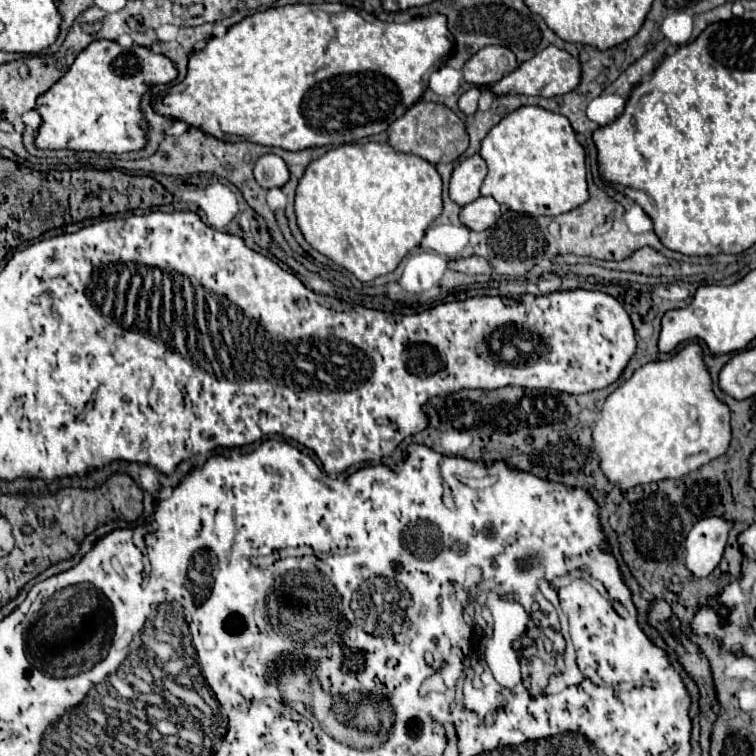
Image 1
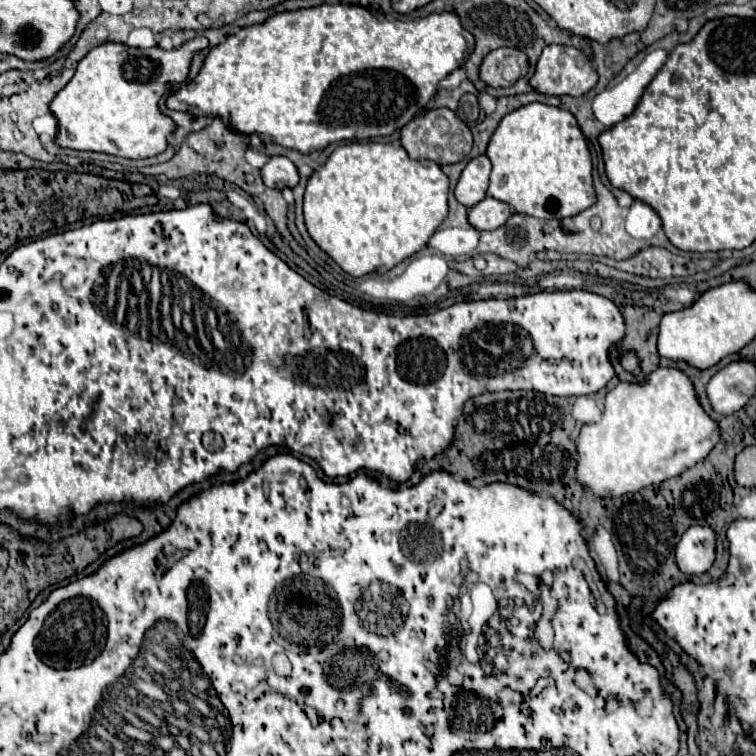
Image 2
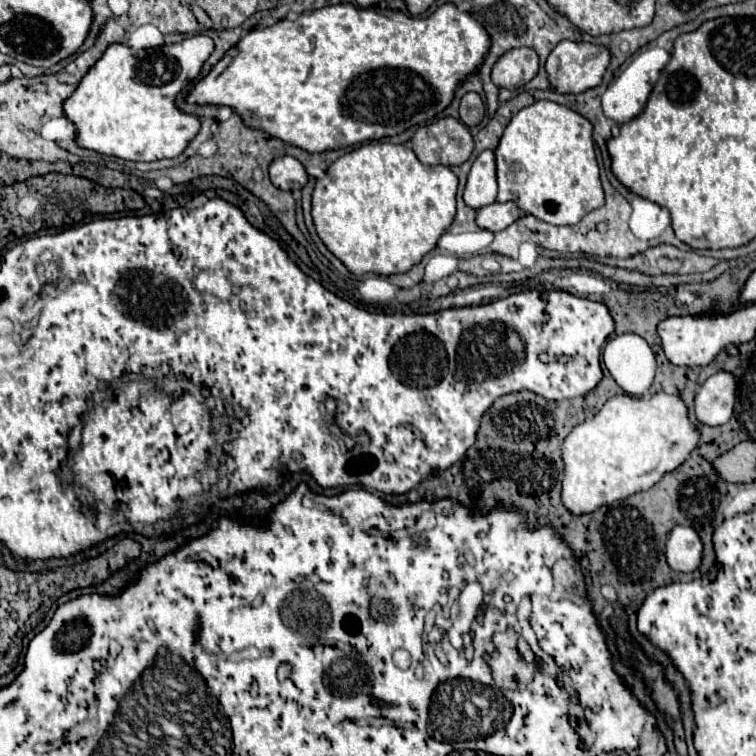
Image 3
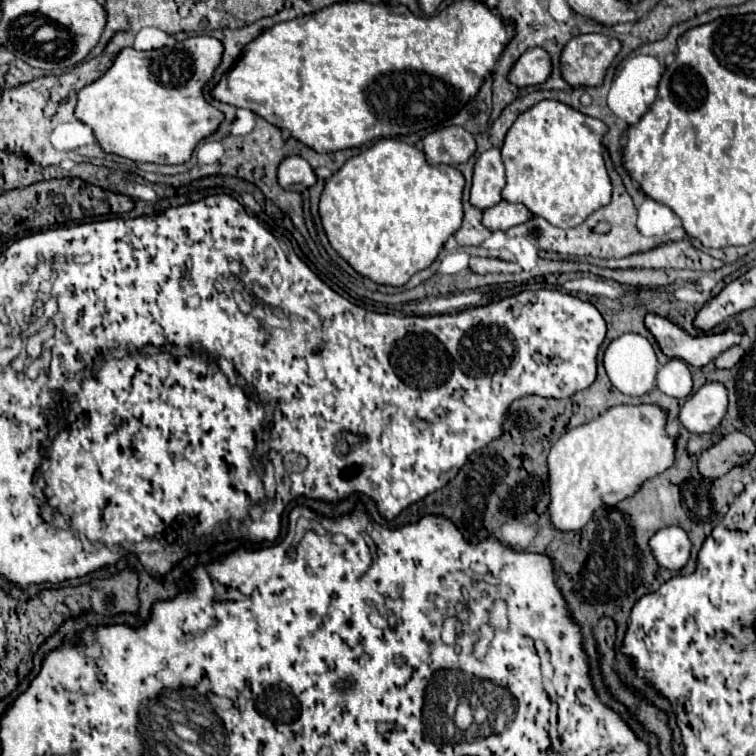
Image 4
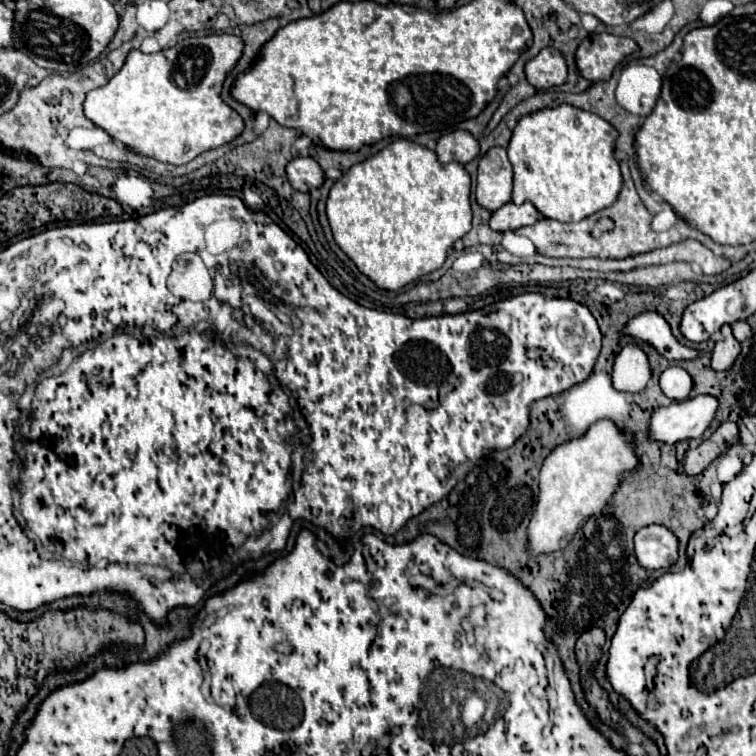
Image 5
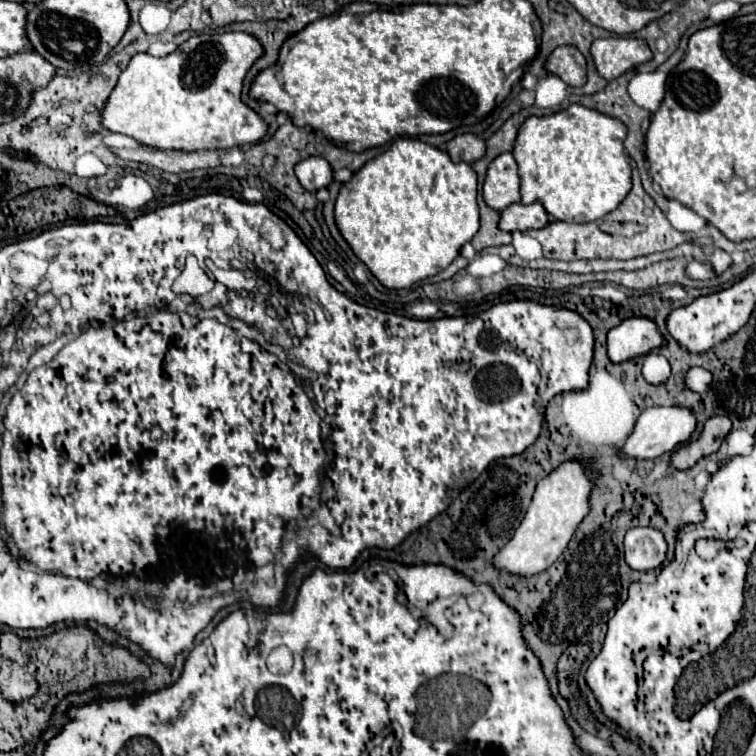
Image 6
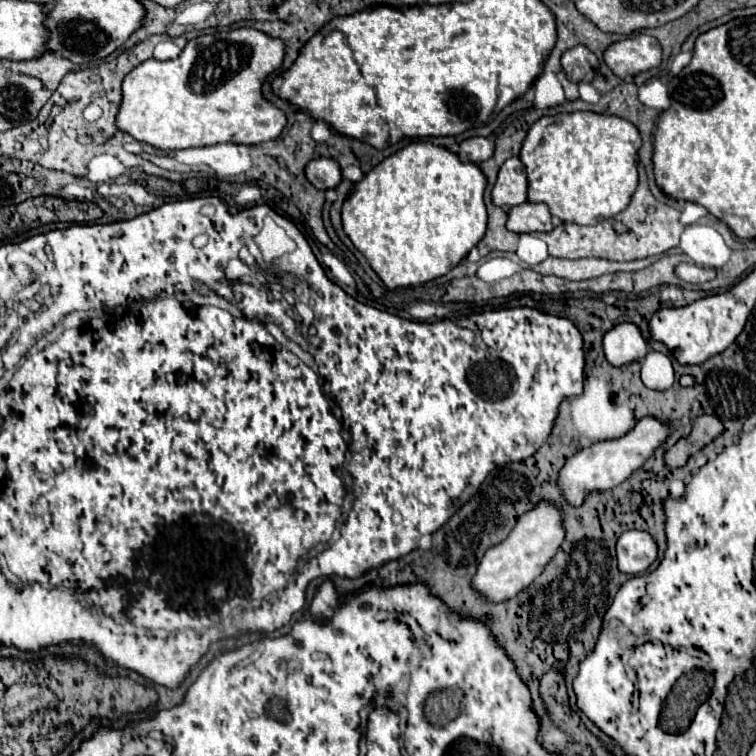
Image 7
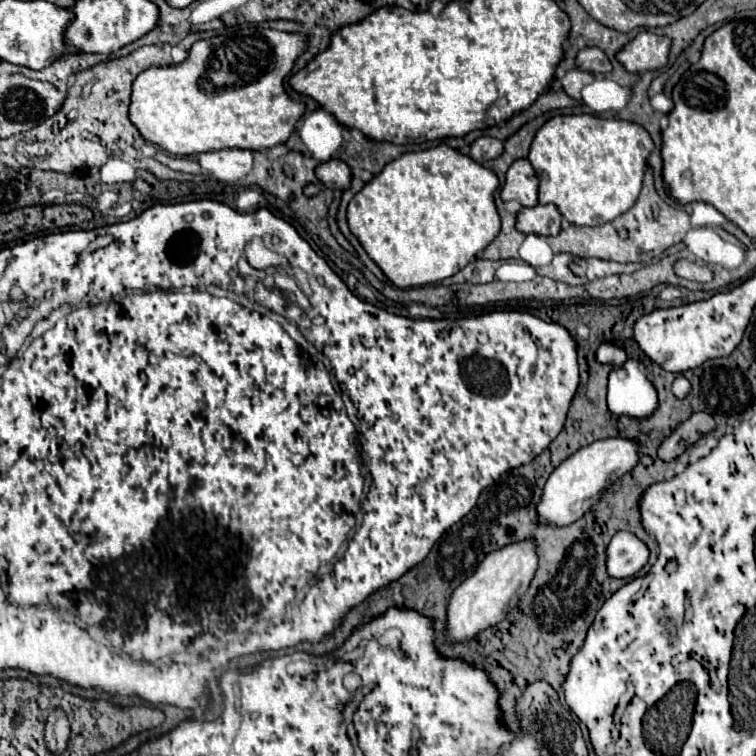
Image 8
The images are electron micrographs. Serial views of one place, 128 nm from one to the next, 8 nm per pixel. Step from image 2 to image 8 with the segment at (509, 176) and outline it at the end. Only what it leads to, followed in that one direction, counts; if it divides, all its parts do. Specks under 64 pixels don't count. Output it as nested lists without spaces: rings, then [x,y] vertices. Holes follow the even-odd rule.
[[[594,114],[554,116],[536,132],[528,154],[540,180],[538,202],[554,204],[562,218],[576,226],[612,222],[634,206],[652,148],[650,134],[634,122]]]

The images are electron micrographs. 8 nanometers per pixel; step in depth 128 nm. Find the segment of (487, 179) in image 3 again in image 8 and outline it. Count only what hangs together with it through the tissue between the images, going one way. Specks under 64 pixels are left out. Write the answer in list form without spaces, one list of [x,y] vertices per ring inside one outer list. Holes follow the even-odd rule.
[[[516,160],[506,172],[506,182],[500,190],[500,198],[518,200],[522,206],[538,204],[538,178],[528,160]]]

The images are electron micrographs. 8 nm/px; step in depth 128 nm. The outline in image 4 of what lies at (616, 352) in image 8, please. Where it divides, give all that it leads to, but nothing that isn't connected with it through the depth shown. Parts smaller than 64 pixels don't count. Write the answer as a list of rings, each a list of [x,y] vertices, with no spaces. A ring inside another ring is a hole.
[[[648,314],[644,324],[654,334],[660,350],[668,358],[680,358],[690,366],[706,366],[710,360],[714,360],[720,352],[724,352],[730,346],[740,344],[742,332],[724,330],[720,334],[698,334],[690,336],[686,330],[682,330],[678,324],[670,322],[668,318]]]

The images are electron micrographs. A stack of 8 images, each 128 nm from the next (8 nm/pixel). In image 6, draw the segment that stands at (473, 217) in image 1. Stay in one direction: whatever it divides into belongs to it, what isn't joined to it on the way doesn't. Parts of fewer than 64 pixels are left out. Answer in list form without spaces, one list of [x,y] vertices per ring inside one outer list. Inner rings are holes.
[[[512,204],[500,212],[500,228],[506,232],[524,232],[532,228],[542,228],[548,222],[548,214],[542,204]]]

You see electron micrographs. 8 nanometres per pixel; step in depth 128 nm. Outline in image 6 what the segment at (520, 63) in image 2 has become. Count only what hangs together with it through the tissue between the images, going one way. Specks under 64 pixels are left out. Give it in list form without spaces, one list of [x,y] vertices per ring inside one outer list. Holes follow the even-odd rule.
[[[560,46],[548,56],[548,64],[544,64],[550,74],[558,74],[568,86],[582,86],[586,82],[586,60],[572,46]]]

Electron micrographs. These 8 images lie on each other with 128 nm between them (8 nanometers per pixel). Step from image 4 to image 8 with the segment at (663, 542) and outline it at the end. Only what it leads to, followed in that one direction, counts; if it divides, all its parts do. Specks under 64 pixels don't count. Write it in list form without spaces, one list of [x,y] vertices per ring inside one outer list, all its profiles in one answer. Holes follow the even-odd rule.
[[[618,532],[606,550],[606,568],[614,578],[632,578],[650,558],[648,546],[632,532]]]

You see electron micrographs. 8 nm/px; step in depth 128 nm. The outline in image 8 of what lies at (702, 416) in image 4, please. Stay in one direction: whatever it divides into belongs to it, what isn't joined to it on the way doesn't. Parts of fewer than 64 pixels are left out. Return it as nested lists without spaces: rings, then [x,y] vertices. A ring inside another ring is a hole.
[[[604,438],[596,440],[572,456],[568,456],[548,478],[544,486],[544,494],[540,504],[536,506],[538,522],[544,524],[556,524],[566,526],[578,520],[582,514],[586,514],[604,494],[606,488],[610,488],[618,478],[628,474],[640,460],[638,456],[640,444],[632,438]]]

